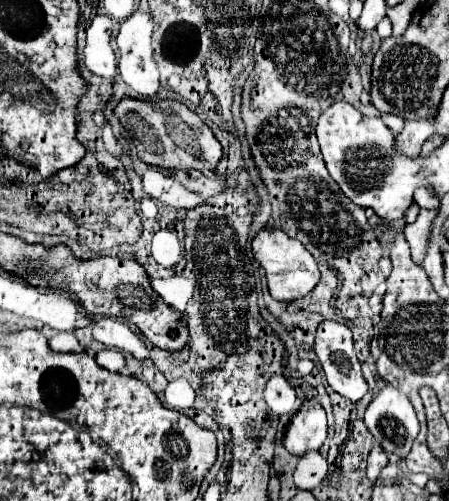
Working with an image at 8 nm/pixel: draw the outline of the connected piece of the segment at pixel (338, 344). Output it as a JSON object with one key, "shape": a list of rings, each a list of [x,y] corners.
{"shape":[[[323,321],[317,329],[315,353],[319,357],[319,363],[325,371],[325,377],[327,377],[327,383],[331,385],[331,389],[353,403],[361,401],[363,395],[367,393],[367,381],[361,373],[361,365],[359,365],[359,359],[353,349],[353,335],[351,335],[349,327],[345,327],[343,323],[337,323],[337,321]]]}

